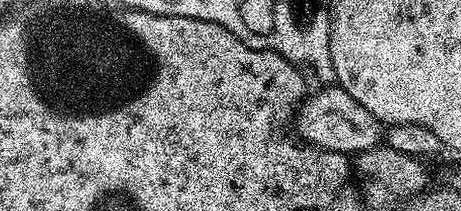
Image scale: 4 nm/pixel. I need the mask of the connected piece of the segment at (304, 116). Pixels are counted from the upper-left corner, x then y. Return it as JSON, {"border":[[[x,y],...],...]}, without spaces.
{"border":[[[333,86],[318,89],[318,94],[310,93],[301,103],[295,115],[296,133],[311,146],[320,150],[334,150],[340,154],[356,156],[365,150],[374,150],[383,142],[383,124],[359,100],[355,100],[345,90]]]}

